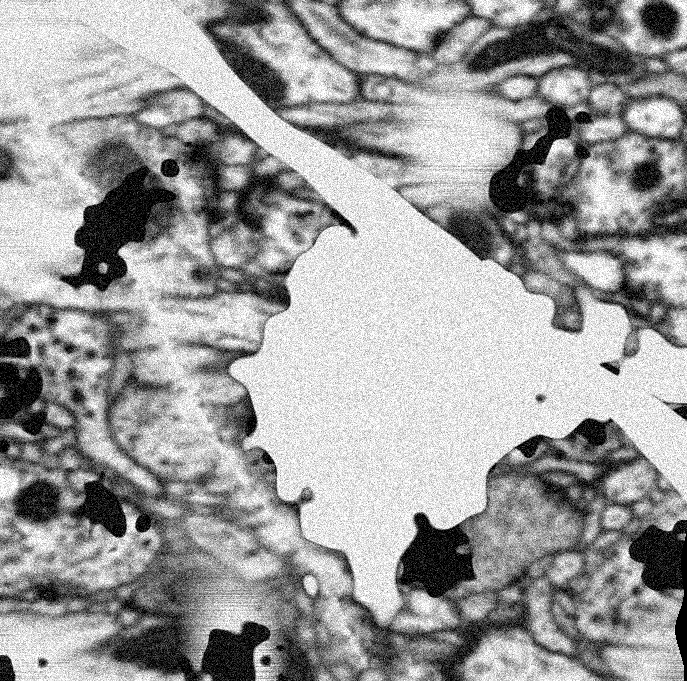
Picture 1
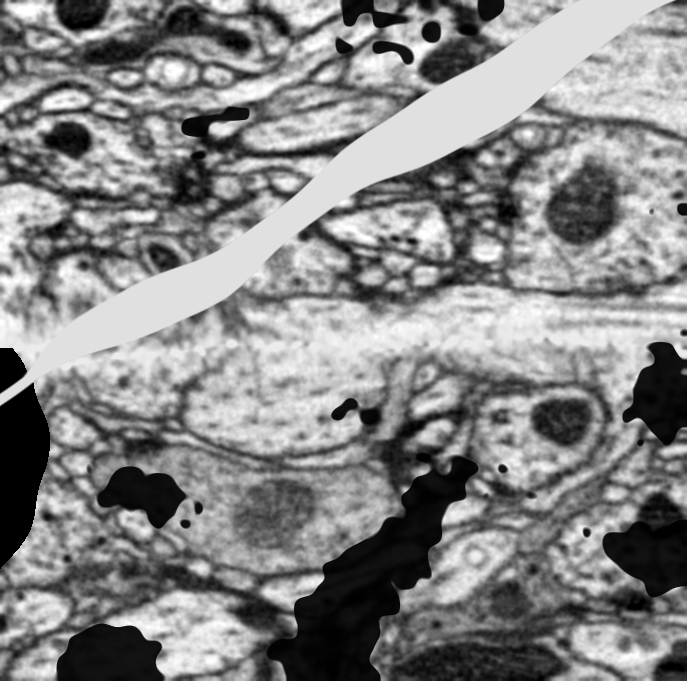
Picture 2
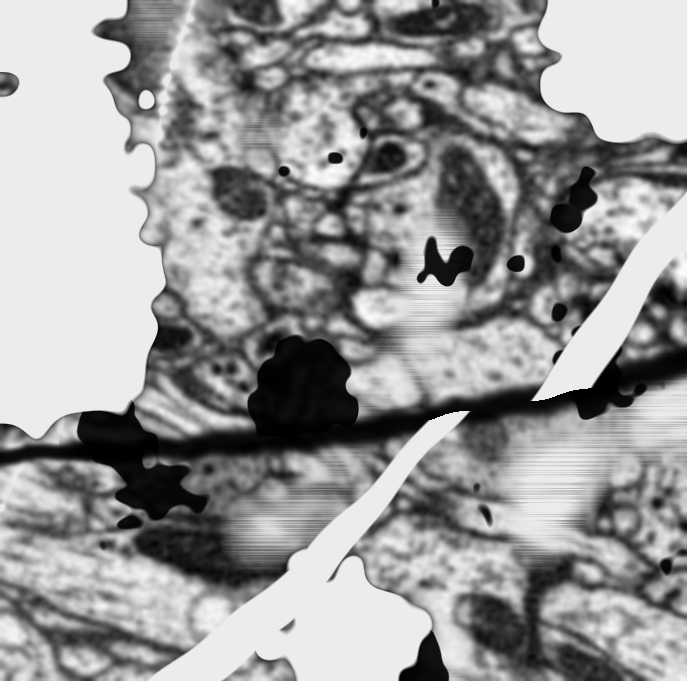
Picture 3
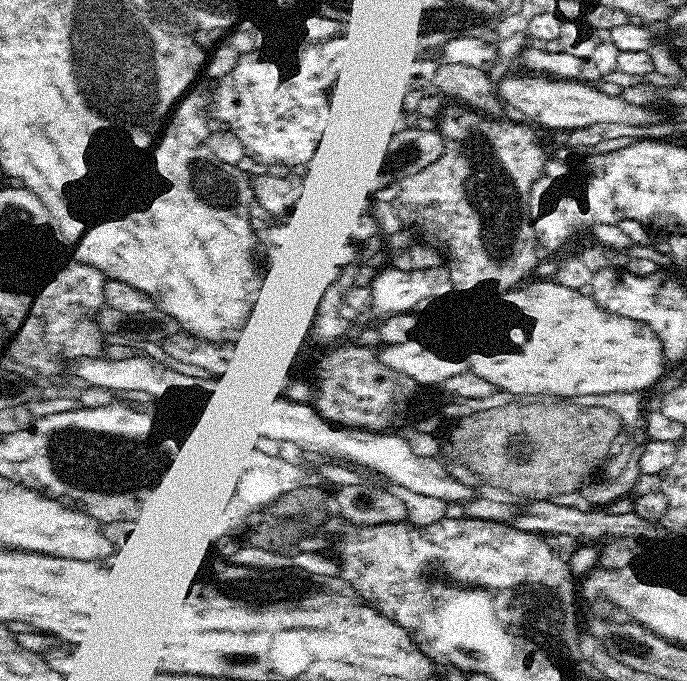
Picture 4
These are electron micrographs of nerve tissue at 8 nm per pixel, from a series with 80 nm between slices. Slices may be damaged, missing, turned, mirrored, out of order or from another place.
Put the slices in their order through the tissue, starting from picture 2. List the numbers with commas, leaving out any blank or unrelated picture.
2, 1, 3, 4

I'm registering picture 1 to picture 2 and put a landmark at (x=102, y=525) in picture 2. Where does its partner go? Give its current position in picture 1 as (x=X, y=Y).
(x=591, y=576)

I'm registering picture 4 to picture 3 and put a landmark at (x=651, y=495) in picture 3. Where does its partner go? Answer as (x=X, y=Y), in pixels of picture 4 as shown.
(x=677, y=477)

